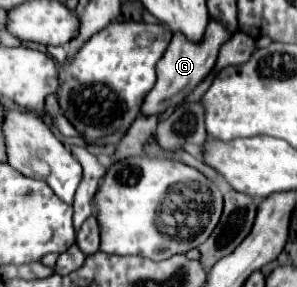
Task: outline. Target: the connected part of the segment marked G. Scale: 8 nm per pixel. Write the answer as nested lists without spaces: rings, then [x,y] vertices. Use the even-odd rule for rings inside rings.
[[[210,17],[208,27],[204,31],[204,37],[200,41],[190,41],[186,39],[182,33],[174,33],[172,41],[164,53],[164,57],[158,61],[156,65],[156,73],[158,73],[158,81],[152,87],[152,91],[144,97],[142,103],[142,113],[152,115],[156,111],[166,111],[168,107],[180,103],[184,99],[184,95],[188,95],[214,67],[216,59],[218,59],[218,51],[220,47],[232,37],[232,31],[218,19]]]

